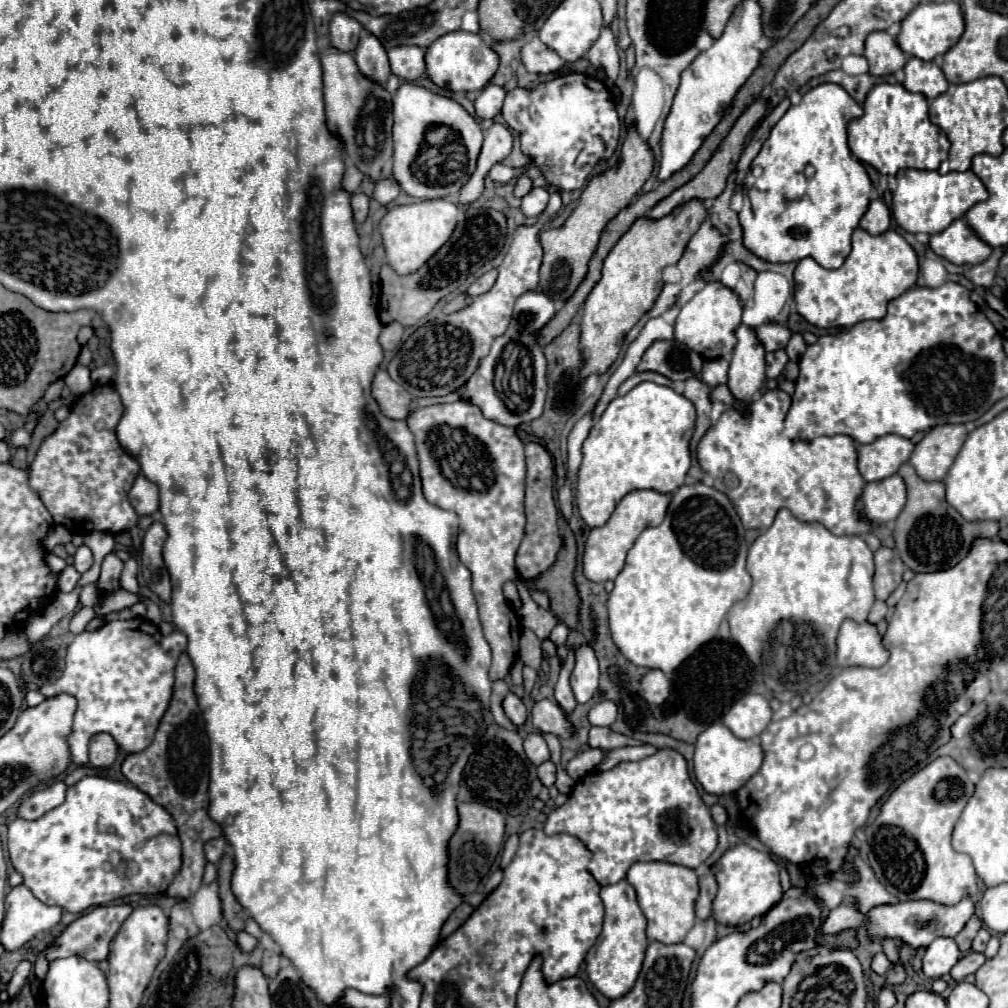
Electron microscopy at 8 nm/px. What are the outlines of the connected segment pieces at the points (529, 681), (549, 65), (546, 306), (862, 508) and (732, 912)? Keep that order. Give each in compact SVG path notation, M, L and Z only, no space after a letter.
M524 666L523 668L523 686L525 687L525 697L528 697L531 693L532 687L534 686L534 683L536 681L537 673L534 669Z
M537 36L523 46L521 58L525 68L533 74L551 74L565 64L565 60L557 52L551 52L551 48L547 48Z
M537 288L519 296L507 332L493 342L491 352L479 362L475 374L467 382L467 400L479 406L485 418L503 426L517 428L519 424L531 422L541 416L547 392L547 362L541 346L535 342L535 332L553 316L555 304L543 290Z
M899 474L869 482L859 498L859 512L865 514L873 524L887 524L899 516L907 498L907 486Z
M743 842L729 848L717 860L713 874L719 884L719 892L713 900L713 914L729 926L741 926L755 916L763 916L783 894L779 884L779 864L769 856L769 852L755 850Z

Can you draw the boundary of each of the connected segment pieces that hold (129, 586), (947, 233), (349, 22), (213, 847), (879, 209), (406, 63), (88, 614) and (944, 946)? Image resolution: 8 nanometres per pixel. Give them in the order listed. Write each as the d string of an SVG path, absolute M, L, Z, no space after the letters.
M129 558L129 560L125 562L123 574L121 574L121 588L139 596L139 586L137 586L137 562L135 562L135 558Z
M963 218L955 220L947 230L933 234L929 248L953 264L981 264L989 258L991 246L983 242Z
M335 14L329 28L329 44L341 52L355 52L363 36L363 26L347 14Z
M221 836L221 838L215 838L215 840L209 840L205 844L205 856L209 862L219 862L225 854L225 848L227 848L227 840Z
M873 200L859 226L869 234L883 234L891 226L891 212L883 200Z
M399 46L399 48L391 48L387 54L389 54L391 72L405 82L413 82L425 72L425 60L423 60L425 50L423 48Z
M81 606L81 608L73 614L73 618L71 618L71 622L69 622L69 630L71 630L73 634L81 634L81 632L85 630L87 622L91 622L95 616L97 616L95 608L91 608L91 606Z
M937 938L923 956L923 972L929 978L943 978L959 960L959 948L953 938Z

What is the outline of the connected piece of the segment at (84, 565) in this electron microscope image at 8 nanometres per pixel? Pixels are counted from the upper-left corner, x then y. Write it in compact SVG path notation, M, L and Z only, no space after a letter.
M87 546L77 548L77 554L75 554L73 558L75 558L75 564L73 564L73 566L75 566L79 572L87 572L94 562L93 554Z

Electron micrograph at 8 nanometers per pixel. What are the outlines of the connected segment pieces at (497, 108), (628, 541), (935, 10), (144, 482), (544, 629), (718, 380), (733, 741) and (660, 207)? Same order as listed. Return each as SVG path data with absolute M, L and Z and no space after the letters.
M487 84L475 100L475 116L481 120L495 120L501 114L505 94L507 92L501 86Z
M633 490L633 492L629 492L617 504L617 508L611 514L611 518L607 520L607 524L601 526L601 528L591 530L591 534L587 538L585 554L583 554L583 572L585 572L585 576L593 582L615 580L615 576L623 568L625 556L631 550L631 546L635 544L637 536L647 526L657 526L657 524L663 522L663 516L667 514L669 502L671 502L671 494L661 494L657 490Z
M921 2L901 20L897 44L909 56L921 60L935 60L937 56L945 54L953 44L957 44L963 30L965 30L965 22L963 22L963 12L959 8L959 2L939 2L939 4Z
M139 474L129 492L129 500L139 516L153 514L159 508L159 488L143 474Z
M513 580L517 590L519 590L519 598L521 598L521 606L517 610L517 616L521 620L521 624L525 628L531 628L539 638L547 638L549 632L553 630L555 624L559 624L559 620L555 620L555 614L551 610L543 610L541 606L537 606L527 590L527 584L523 580Z
M725 358L719 360L707 360L703 364L703 380L715 388L719 384L727 384L727 370L729 370L729 362Z
M711 724L699 734L695 744L695 778L709 794L733 794L737 792L763 762L763 746L759 740L741 740L723 724Z
M757 100L757 102L753 102L753 104L737 118L735 126L731 128L731 132L727 134L727 138L723 140L723 144L717 148L717 152L713 154L713 158L705 164L705 168L703 168L695 178L691 178L687 184L683 184L683 186L677 188L673 194L669 194L669 196L663 198L659 204L655 204L647 216L649 216L649 218L663 218L663 216L667 216L673 208L677 208L679 204L683 204L683 202L687 202L687 200L691 200L691 198L701 198L701 200L717 198L717 196L725 190L727 176L735 170L735 164L739 162L739 156L741 156L741 152L743 152L743 148L745 148L747 136L753 132L753 128L755 128L755 126L763 120L763 116L767 114L767 106L769 106L767 100Z

